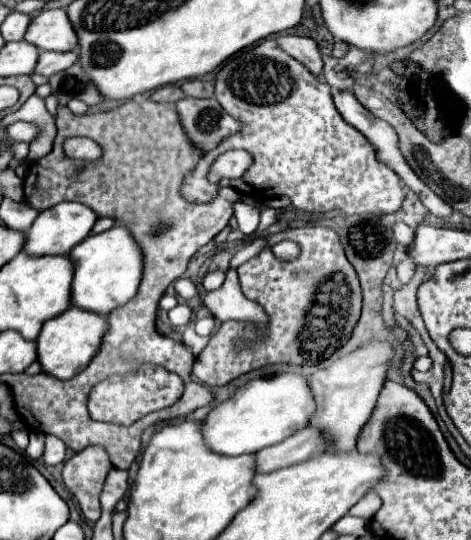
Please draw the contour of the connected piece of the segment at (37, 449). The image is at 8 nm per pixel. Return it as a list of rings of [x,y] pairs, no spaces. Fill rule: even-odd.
[[[30,431],[30,445],[26,449],[26,457],[30,461],[38,461],[44,453],[44,435],[40,431]]]

